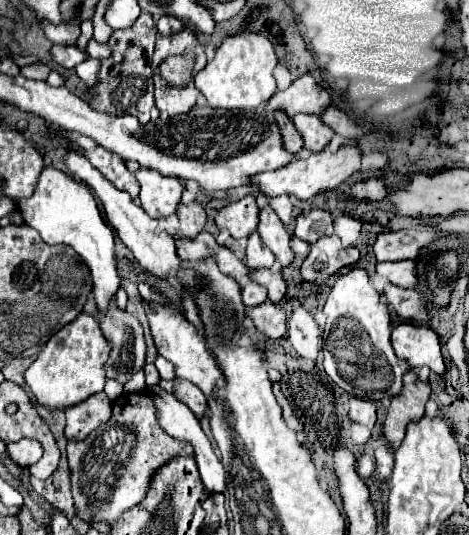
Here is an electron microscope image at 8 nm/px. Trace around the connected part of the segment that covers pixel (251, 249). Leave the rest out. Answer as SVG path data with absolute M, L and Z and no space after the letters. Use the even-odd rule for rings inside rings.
M251 234L249 242L247 242L247 256L245 256L245 264L251 270L257 268L271 268L275 262L273 252L269 252L269 248L265 248L265 244L261 244L261 236Z

